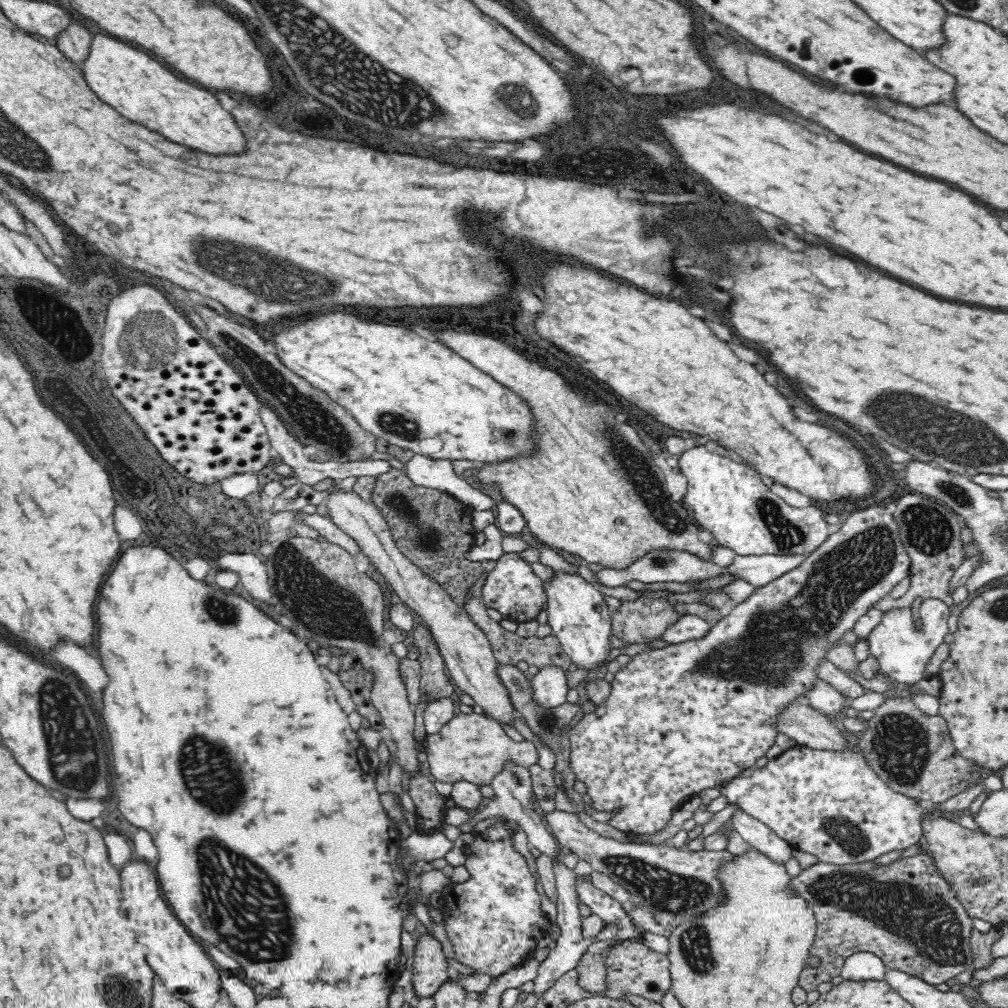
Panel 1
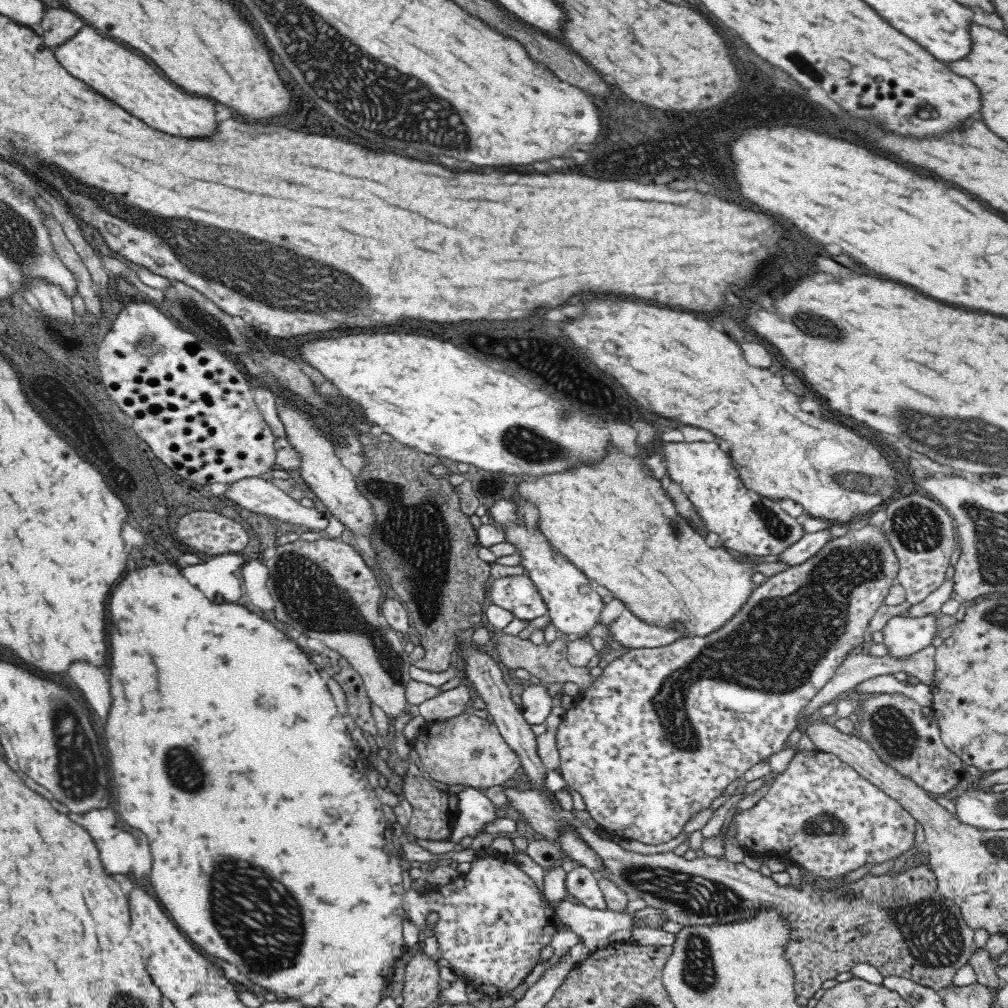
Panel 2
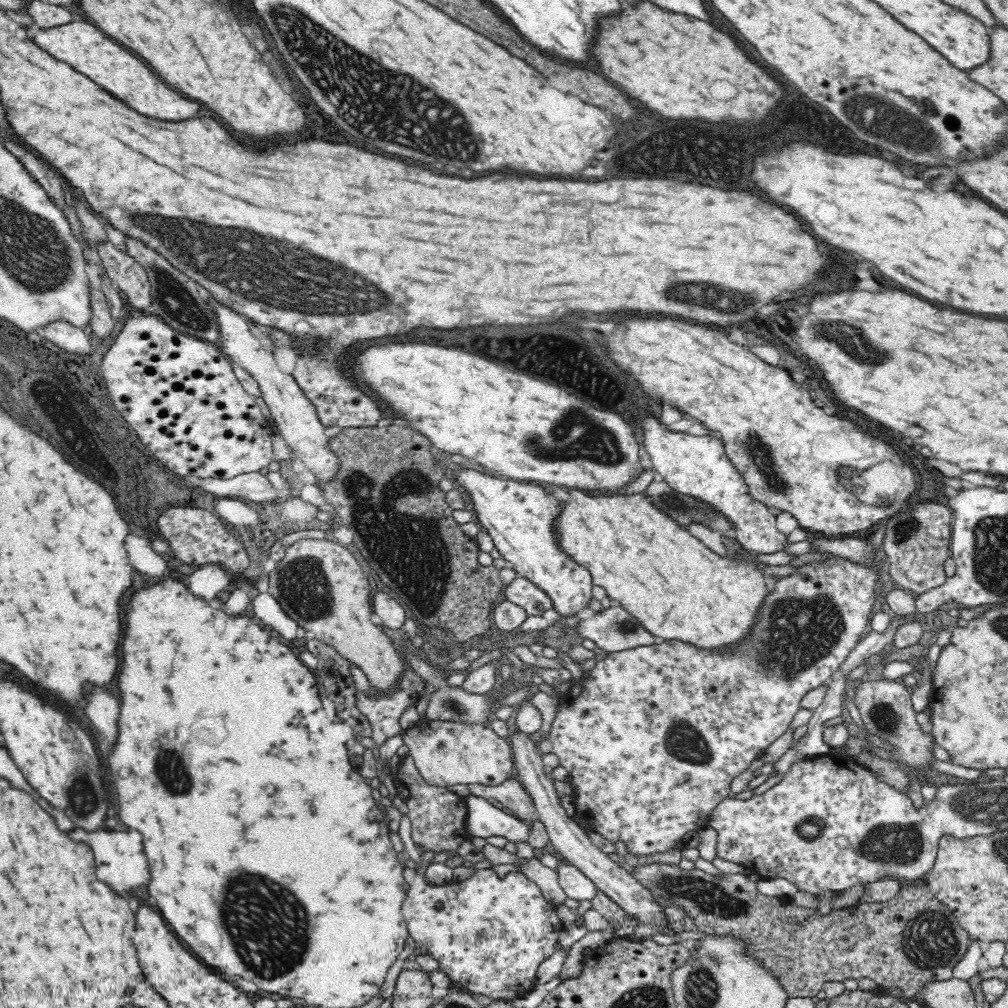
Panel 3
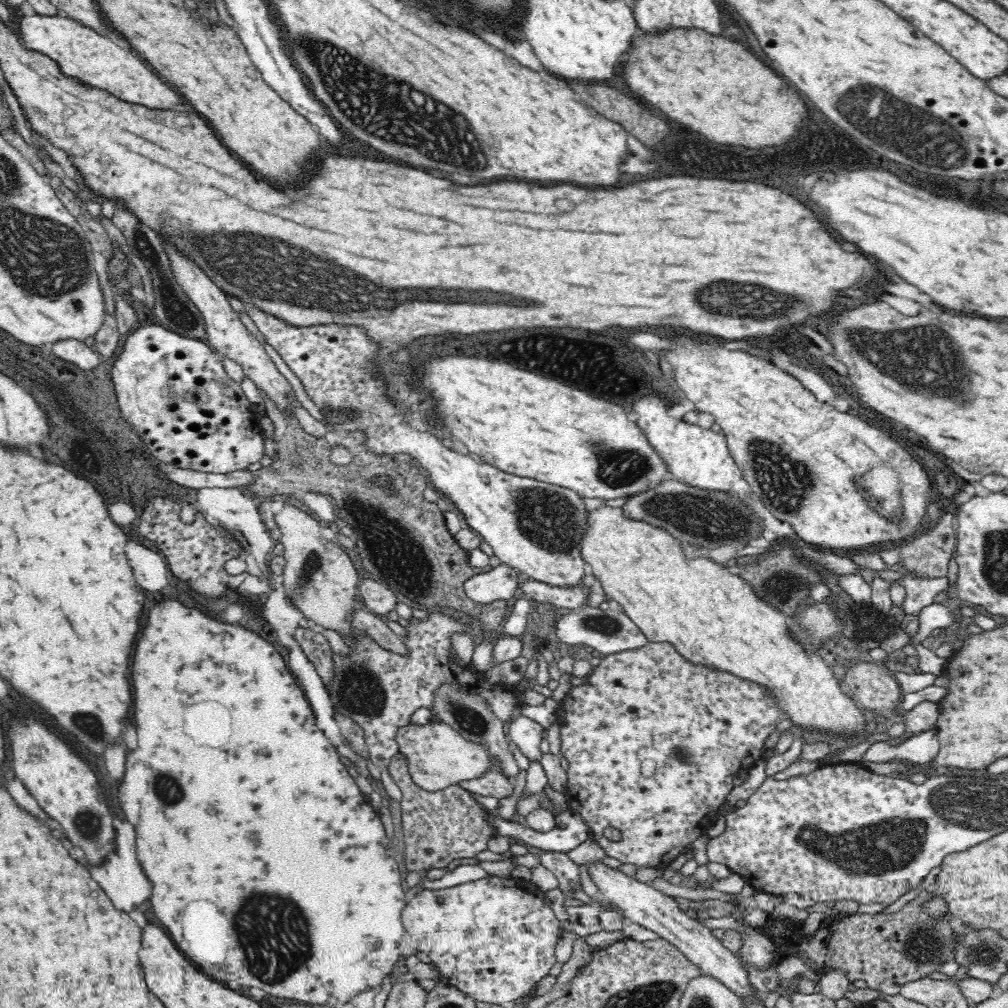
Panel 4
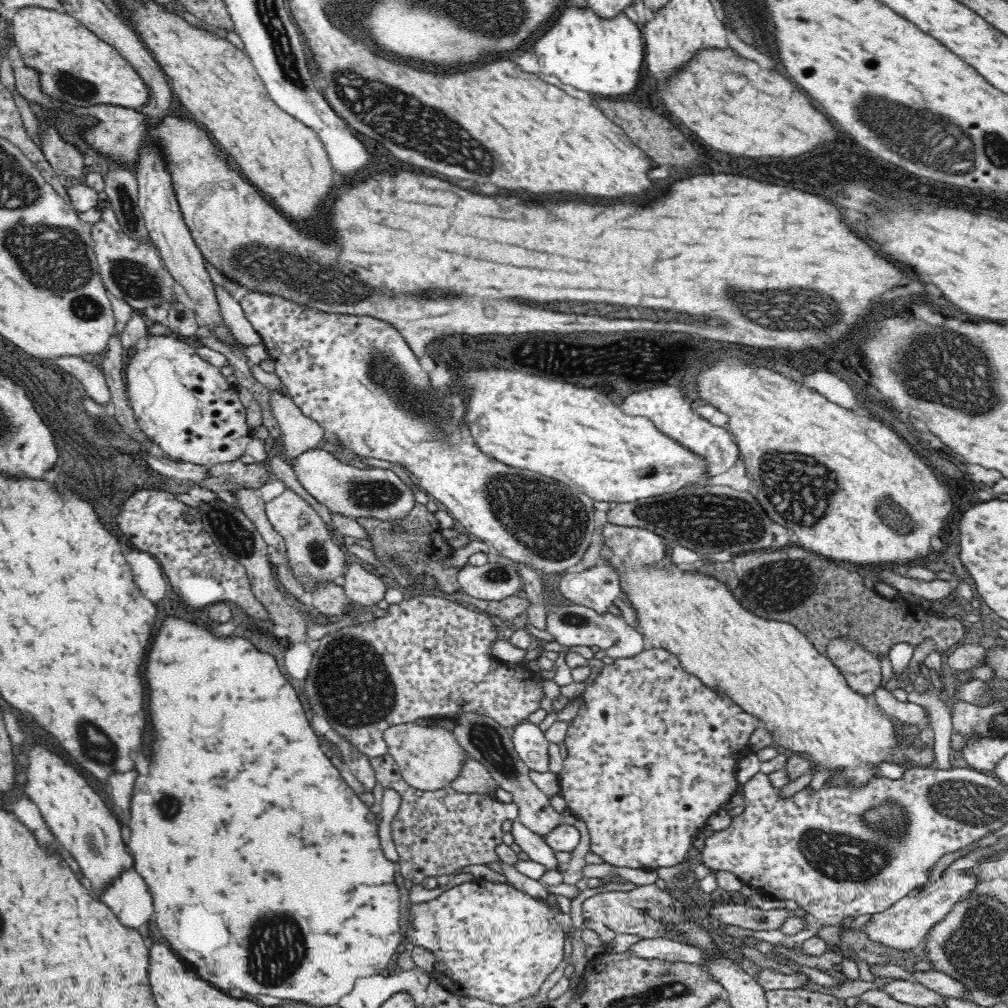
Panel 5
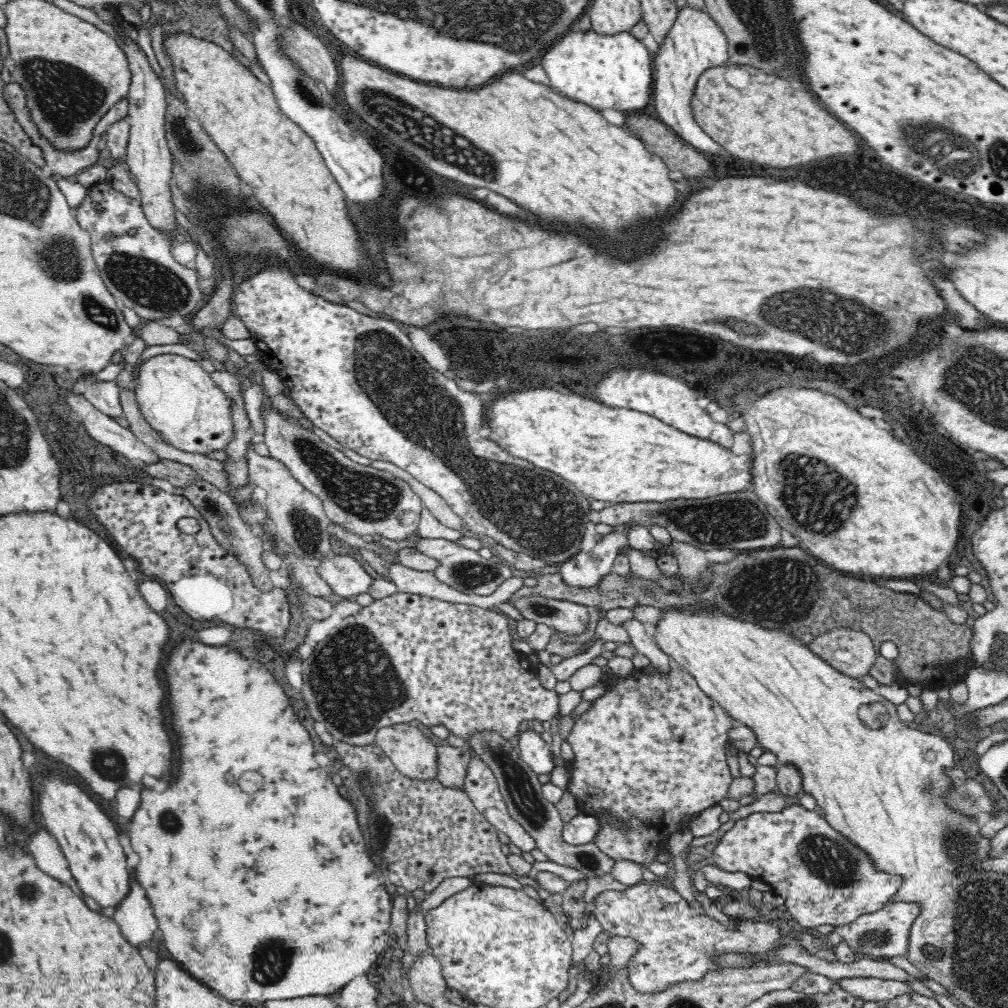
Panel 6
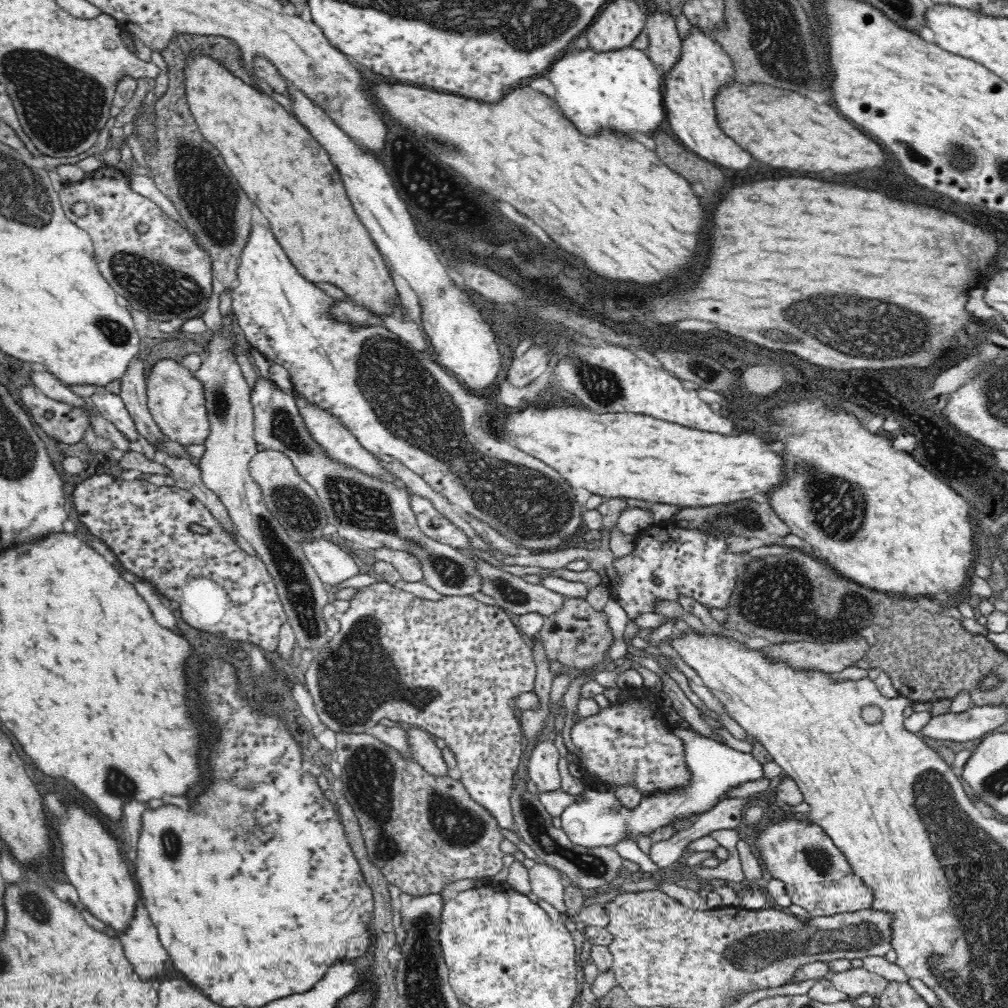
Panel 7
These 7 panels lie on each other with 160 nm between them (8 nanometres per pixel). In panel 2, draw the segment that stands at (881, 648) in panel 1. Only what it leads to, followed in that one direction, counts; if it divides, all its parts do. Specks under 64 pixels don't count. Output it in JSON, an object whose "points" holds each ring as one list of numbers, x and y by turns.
{"points":[[928,614,920,618,894,616,883,627,884,644,890,656,910,656,932,644,936,634,936,616]]}

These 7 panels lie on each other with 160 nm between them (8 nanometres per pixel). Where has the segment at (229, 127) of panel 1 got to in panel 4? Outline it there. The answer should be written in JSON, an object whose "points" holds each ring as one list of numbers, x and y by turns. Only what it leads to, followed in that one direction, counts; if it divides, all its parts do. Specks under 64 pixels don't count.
{"points":[[23,15,19,25,19,38,24,40,26,49,44,53,58,63,62,75,76,79,80,85,104,89,129,104,152,110,170,111,172,106,180,102,180,98,158,76,154,76,146,68,146,62,142,62,142,58,137,57,131,49,92,28,81,25,70,17]]}

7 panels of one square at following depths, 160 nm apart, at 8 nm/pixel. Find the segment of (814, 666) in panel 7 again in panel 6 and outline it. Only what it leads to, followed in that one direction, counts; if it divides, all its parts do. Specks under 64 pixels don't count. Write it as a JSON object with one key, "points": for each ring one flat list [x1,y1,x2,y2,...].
{"points":[[841,628,806,643,810,651,846,676,860,679,879,657,875,643,865,632]]}

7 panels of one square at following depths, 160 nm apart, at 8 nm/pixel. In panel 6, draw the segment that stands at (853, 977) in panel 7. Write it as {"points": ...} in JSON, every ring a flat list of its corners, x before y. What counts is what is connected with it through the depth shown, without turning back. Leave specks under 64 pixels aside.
{"points":[[858,976,858,978,840,978,836,980,838,988,853,994,864,1001,882,1002,892,1000,900,994,913,992,908,983,899,980,884,980,873,976]]}

